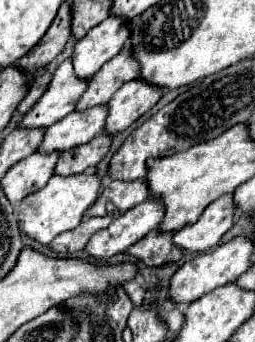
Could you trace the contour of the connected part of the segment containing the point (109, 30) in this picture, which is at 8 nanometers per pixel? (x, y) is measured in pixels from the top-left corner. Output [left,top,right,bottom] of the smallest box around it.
[72,16,128,80]

